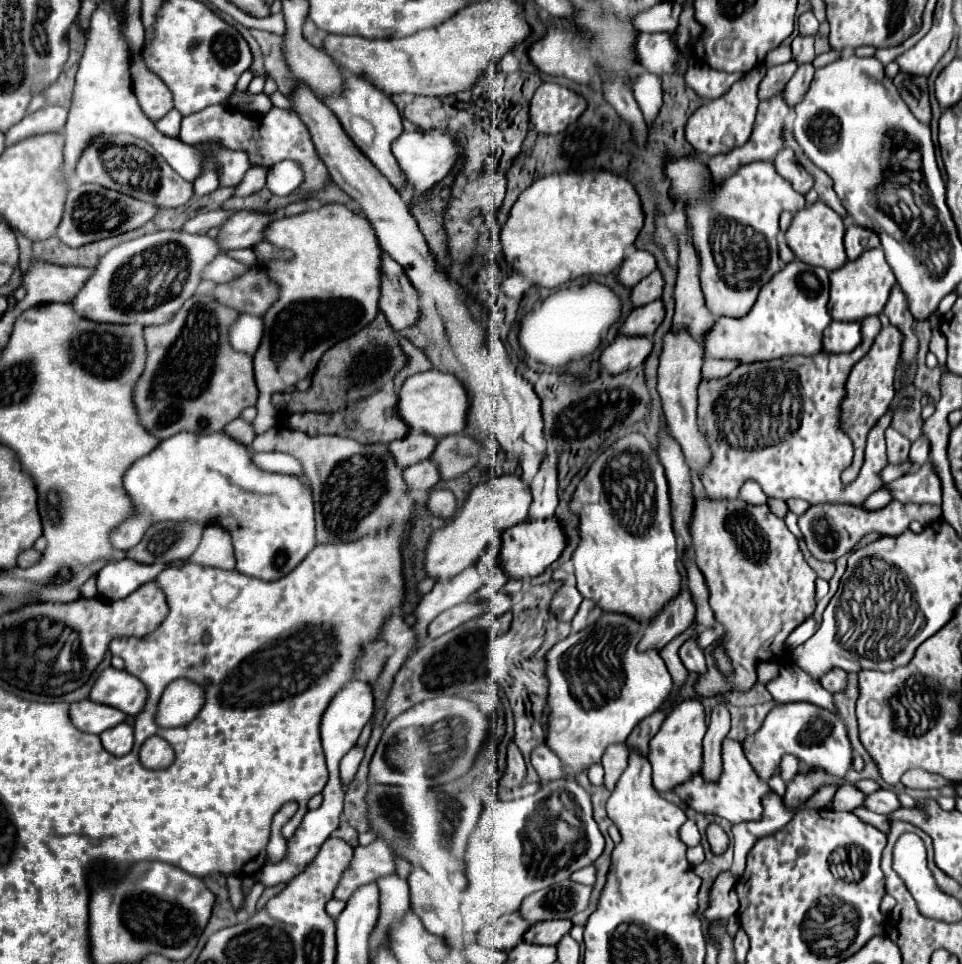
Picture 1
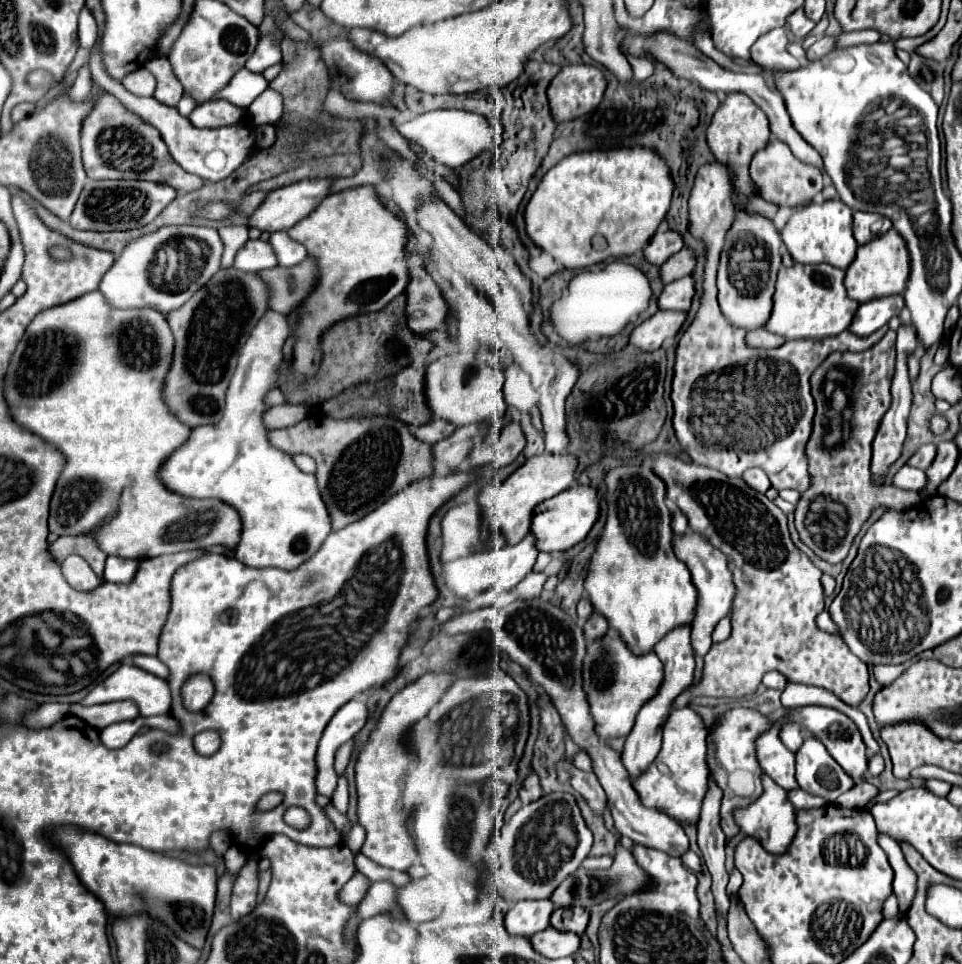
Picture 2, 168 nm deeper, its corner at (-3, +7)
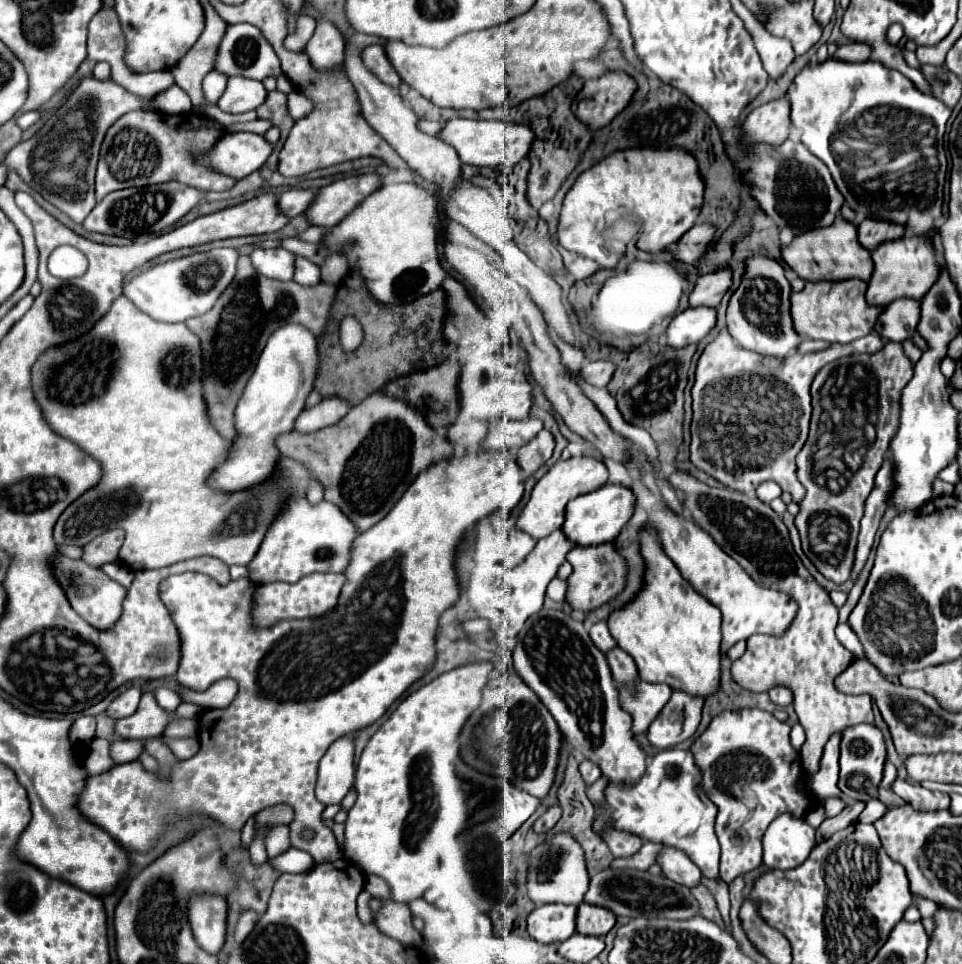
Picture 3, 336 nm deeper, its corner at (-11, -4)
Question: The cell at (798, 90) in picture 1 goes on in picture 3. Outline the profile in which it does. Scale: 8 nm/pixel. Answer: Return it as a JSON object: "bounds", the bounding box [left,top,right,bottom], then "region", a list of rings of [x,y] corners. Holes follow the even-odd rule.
{"bounds":[836,42,872,62],"region":[[[852,42],[852,44],[844,44],[844,46],[840,46],[836,58],[846,60],[846,62],[864,62],[864,60],[870,60],[870,54],[872,54],[870,44]]]}

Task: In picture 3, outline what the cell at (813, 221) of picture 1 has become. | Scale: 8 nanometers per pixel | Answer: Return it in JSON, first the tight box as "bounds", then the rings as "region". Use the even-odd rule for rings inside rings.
{"bounds":[782,214,874,282],"region":[[[840,214],[836,216],[832,226],[816,228],[816,230],[810,230],[810,232],[796,236],[790,246],[782,248],[782,260],[806,282],[846,280],[846,278],[870,280],[872,270],[874,270],[870,250],[866,250],[858,242],[856,226],[852,222],[846,222]]]}

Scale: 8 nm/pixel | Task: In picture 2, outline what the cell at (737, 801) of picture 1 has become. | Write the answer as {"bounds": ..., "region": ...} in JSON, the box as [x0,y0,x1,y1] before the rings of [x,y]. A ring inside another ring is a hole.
{"bounds":[734,773,796,853],"region":[[[766,773],[762,775],[762,785],[764,785],[764,791],[756,801],[752,801],[746,807],[734,809],[734,821],[742,833],[758,837],[762,841],[762,847],[768,849],[770,853],[784,853],[788,849],[790,841],[794,839],[794,833],[796,833],[794,807],[788,801],[786,791],[782,787],[778,787]]]}

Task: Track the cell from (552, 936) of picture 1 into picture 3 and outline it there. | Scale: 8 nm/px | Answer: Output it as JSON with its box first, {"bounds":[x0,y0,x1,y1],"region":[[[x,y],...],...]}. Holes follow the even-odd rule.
{"bounds":[576,902,616,936],"region":[[[582,902],[578,906],[576,930],[580,934],[606,936],[614,924],[616,924],[616,914],[610,912],[608,908],[598,908],[598,906],[588,904],[588,902]]]}

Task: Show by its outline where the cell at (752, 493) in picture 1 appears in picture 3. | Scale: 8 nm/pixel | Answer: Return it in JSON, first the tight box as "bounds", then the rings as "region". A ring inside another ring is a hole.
{"bounds":[756,480,782,504],"region":[[[768,480],[768,482],[764,482],[764,484],[760,484],[760,486],[758,486],[756,494],[758,494],[758,498],[760,498],[762,502],[770,504],[774,498],[778,498],[778,496],[782,494],[782,488],[780,488],[776,482]]]}

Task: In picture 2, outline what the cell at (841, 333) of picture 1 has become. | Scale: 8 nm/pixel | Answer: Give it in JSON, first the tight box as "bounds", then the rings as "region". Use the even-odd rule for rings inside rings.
{"bounds":[848,295,904,337],"region":[[[900,295],[894,297],[884,297],[882,301],[868,301],[866,305],[860,305],[848,331],[858,335],[858,337],[868,337],[882,325],[890,321],[890,317],[900,315],[904,307],[904,299]]]}

